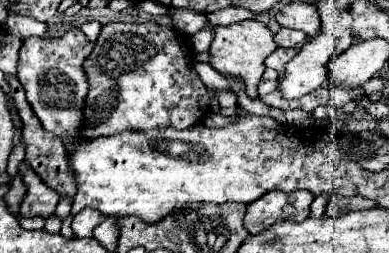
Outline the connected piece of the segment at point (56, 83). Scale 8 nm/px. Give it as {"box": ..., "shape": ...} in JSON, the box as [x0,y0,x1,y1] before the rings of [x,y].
{"box":[17,28,93,136],"shape":[[[73,28],[61,38],[29,38],[19,54],[17,78],[27,92],[27,100],[41,120],[47,132],[63,136],[65,132],[77,132],[83,122],[83,100],[89,84],[83,74],[81,62],[91,54],[93,44],[85,40],[83,32]]]}

